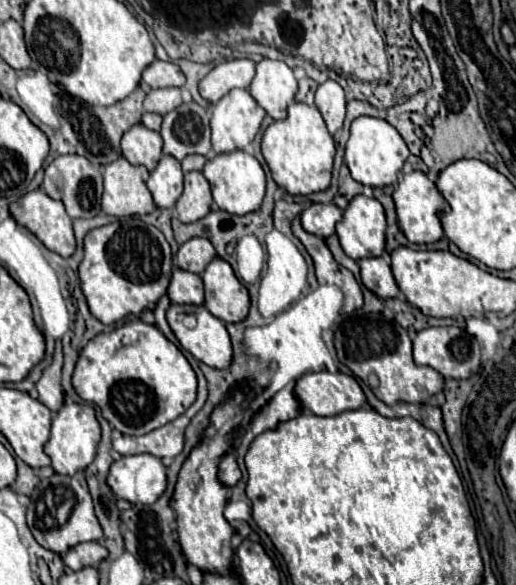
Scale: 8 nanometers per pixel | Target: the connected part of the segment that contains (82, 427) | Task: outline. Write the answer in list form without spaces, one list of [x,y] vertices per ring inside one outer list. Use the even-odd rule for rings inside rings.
[[[64,404],[52,416],[52,432],[44,446],[44,452],[52,460],[52,468],[56,474],[74,476],[78,470],[84,470],[96,456],[96,448],[100,442],[100,424],[96,420],[94,408],[86,404]]]

